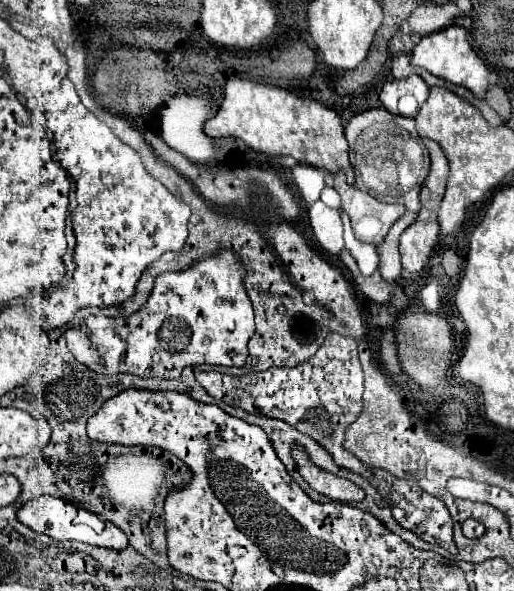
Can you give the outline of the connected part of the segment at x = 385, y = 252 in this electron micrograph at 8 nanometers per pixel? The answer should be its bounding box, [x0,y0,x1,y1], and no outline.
[378,211,416,283]

